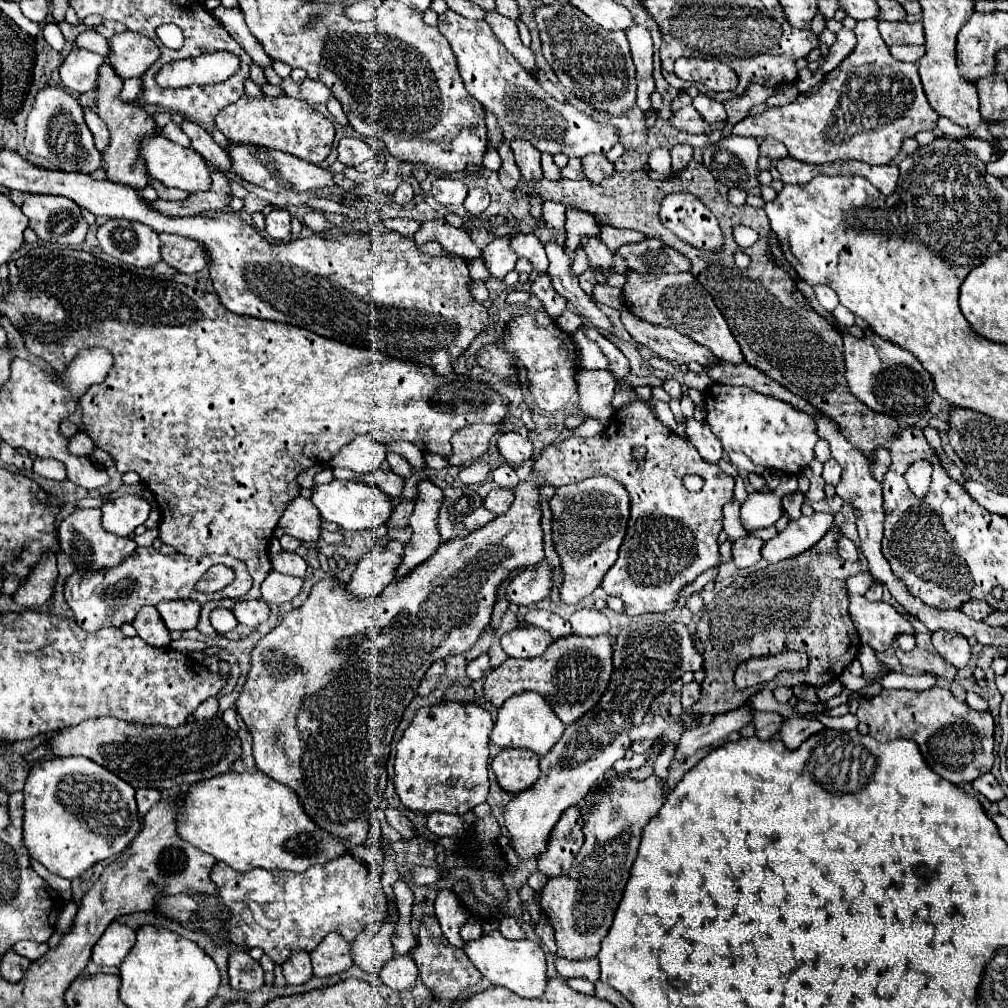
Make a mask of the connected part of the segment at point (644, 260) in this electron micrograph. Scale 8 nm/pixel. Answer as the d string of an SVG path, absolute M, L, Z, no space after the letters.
M645 239L639 243L621 245L615 251L619 257L627 261L627 269L635 269L639 273L677 273L689 271L691 263L687 257L679 255L675 249L663 245L659 239Z

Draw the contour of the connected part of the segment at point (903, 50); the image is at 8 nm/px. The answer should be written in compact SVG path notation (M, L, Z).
M893 45L893 47L889 47L889 51L891 51L893 59L897 59L897 61L915 63L915 61L919 61L923 57L925 47L923 45Z

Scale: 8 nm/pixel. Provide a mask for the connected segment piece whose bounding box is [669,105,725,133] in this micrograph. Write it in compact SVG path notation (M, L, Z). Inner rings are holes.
M693 105L681 107L681 109L669 119L669 123L671 123L677 131L685 131L685 133L707 133L707 131L711 131L711 129L723 129L723 127L725 127L725 121L713 123L713 125L705 123L705 121L699 117L699 113L697 113L697 109L695 109Z

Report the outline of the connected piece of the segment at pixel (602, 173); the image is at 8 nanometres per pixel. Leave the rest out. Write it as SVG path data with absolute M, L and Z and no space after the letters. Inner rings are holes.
M595 153L587 155L587 157L581 159L581 165L583 165L585 177L589 181L593 181L593 183L601 183L601 179L605 179L605 177L615 173L613 163L609 163L605 155L595 155Z

